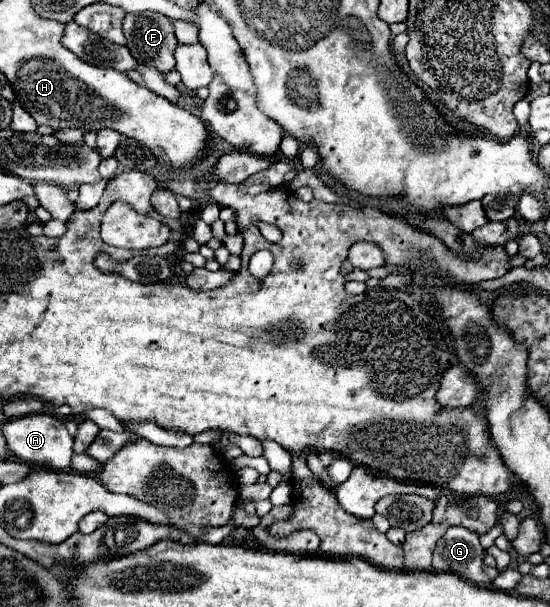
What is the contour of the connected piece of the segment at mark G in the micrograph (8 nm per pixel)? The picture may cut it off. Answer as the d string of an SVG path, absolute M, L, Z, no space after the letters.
M452 526L434 548L432 570L456 574L476 586L490 586L492 580L482 570L482 558L484 548L478 536L462 526Z

